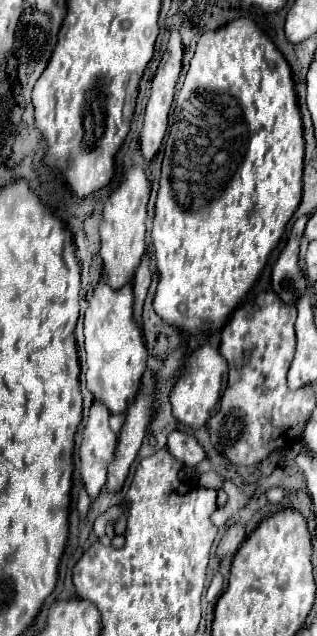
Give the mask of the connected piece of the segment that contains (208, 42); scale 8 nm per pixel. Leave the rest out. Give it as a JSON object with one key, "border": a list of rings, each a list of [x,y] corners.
{"border":[[[237,18],[213,32],[205,32],[173,102],[173,124],[165,144],[161,188],[155,202],[151,238],[159,286],[153,308],[163,322],[193,336],[213,334],[229,322],[299,206],[301,174],[301,114],[291,68],[283,54],[251,18]]]}

